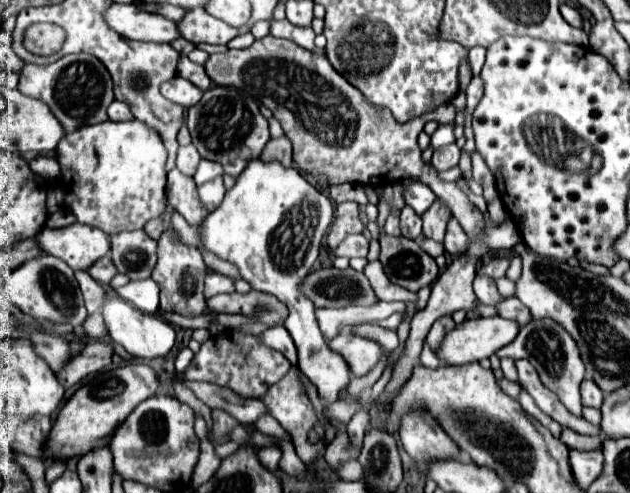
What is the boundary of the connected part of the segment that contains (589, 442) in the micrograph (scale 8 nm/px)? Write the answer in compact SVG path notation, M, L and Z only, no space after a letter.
M563 427L563 443L569 447L569 449L597 449L601 447L601 439L599 437L585 437L585 435L579 435L567 427Z

